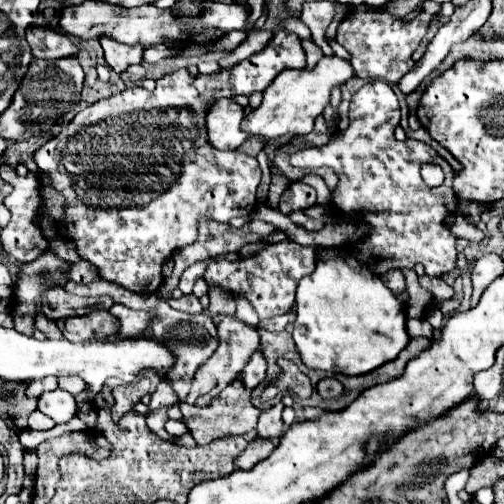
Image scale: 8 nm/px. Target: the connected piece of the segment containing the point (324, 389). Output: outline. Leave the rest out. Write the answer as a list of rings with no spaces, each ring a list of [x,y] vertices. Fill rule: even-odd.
[[[323,378],[317,384],[317,392],[321,398],[339,398],[343,394],[343,384],[335,378]]]

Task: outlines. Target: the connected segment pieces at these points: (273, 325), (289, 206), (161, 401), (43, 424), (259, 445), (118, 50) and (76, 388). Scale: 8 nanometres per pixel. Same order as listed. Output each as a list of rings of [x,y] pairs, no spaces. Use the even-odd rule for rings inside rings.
[[[293,308],[290,314],[286,313],[283,315],[277,315],[272,318],[260,321],[258,327],[271,332],[280,332],[293,324],[295,318],[296,314]]]
[[[293,182],[289,184],[289,188],[281,194],[281,202],[279,202],[279,210],[283,214],[289,214],[293,210],[303,210],[303,208],[311,208],[315,206],[317,198],[315,198],[315,190],[303,182]]]
[[[161,382],[153,392],[149,406],[165,406],[165,404],[175,404],[175,392],[167,382]]]
[[[39,410],[31,412],[31,416],[29,416],[29,428],[31,428],[31,430],[49,430],[49,428],[53,428],[53,426],[55,426],[55,422],[53,422],[49,416],[41,414]]]
[[[257,438],[257,442],[251,442],[243,454],[237,458],[237,468],[241,470],[251,470],[257,462],[265,460],[271,452],[275,450],[275,444],[271,440],[265,440],[265,438]]]
[[[101,38],[101,46],[103,46],[103,52],[105,52],[107,64],[117,74],[127,70],[127,66],[131,66],[131,64],[141,64],[143,46],[121,46],[121,44],[113,42],[111,38]]]
[[[59,378],[59,388],[67,390],[69,394],[79,394],[85,388],[85,382],[81,382],[81,378]]]

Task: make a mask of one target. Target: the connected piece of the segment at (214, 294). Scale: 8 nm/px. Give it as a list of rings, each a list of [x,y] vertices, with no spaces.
[[[209,286],[209,310],[213,314],[235,314],[235,300],[221,286]]]

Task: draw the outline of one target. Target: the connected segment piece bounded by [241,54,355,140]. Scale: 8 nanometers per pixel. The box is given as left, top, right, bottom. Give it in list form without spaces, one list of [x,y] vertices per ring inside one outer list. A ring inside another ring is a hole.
[[[323,56],[313,70],[285,70],[281,72],[269,88],[263,92],[263,102],[257,110],[249,112],[243,118],[243,130],[249,134],[261,134],[267,140],[283,134],[309,134],[313,130],[313,122],[323,114],[325,106],[331,102],[331,90],[343,86],[349,78],[353,78],[353,68],[347,60],[339,56]]]

